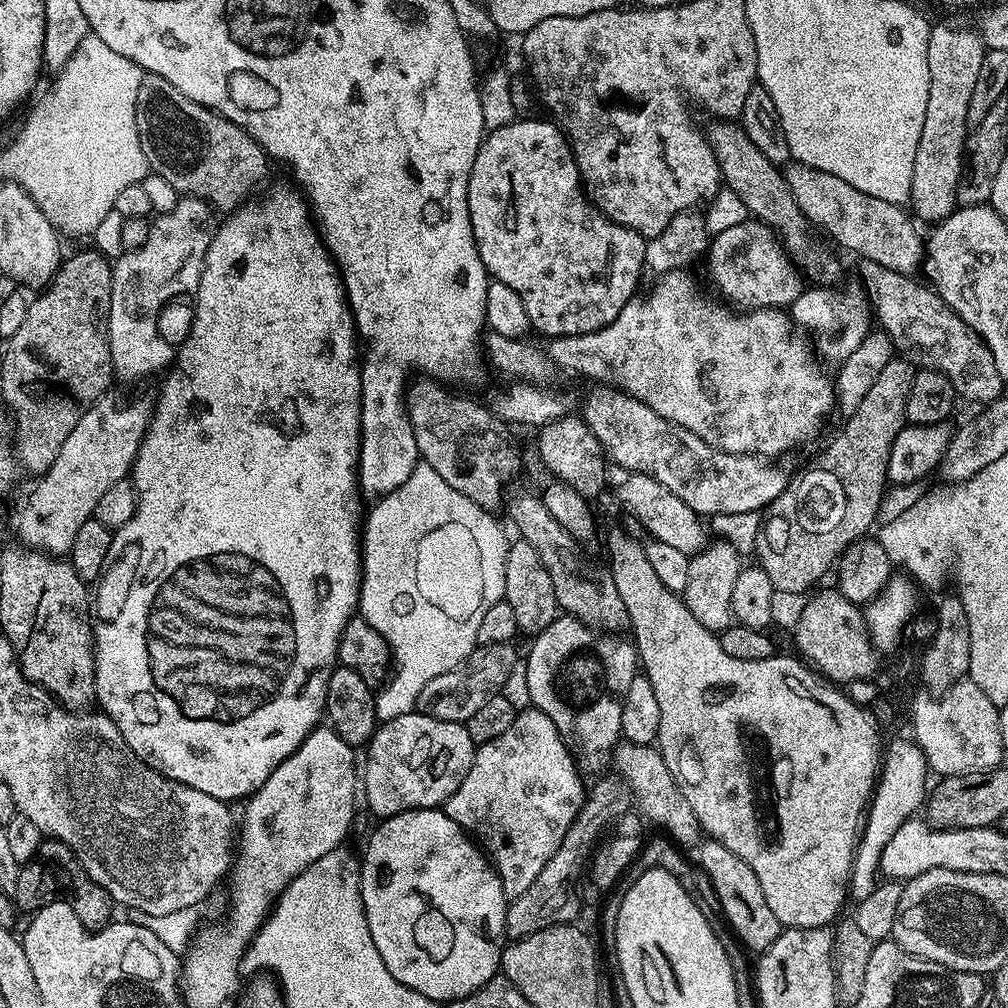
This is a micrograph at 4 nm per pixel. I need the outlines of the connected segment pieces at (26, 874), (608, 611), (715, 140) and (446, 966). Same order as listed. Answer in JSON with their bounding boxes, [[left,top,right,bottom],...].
[[14,838,114,930],[506,492,629,634],[707,122,840,286],[359,808,508,1002]]

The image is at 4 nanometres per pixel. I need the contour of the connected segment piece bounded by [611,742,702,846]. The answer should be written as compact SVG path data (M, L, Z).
M627 742L617 743L611 758L614 765L615 775L627 784L632 792L632 799L639 815L645 821L657 824L677 845L692 844L699 845L702 839L702 829L698 818L694 814L690 802L686 802L686 794L678 786L674 774L666 766L659 747L651 744L629 744Z

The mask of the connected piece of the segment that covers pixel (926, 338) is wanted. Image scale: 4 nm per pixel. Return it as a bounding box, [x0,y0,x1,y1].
[859,259,1006,406]

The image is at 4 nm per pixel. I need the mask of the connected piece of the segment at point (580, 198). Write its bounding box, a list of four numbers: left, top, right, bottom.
[468,118,648,338]

